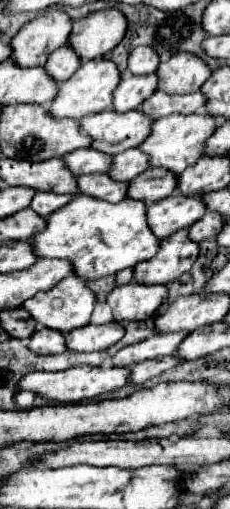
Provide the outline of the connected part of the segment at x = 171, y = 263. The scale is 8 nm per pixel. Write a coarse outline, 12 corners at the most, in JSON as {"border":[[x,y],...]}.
{"border":[[178,230],[134,266],[138,284],[170,284],[192,268],[200,244]]}

